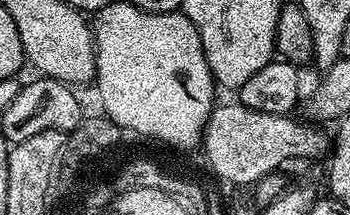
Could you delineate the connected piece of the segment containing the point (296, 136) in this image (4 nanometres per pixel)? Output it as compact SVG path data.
M238 102L222 104L214 107L208 118L201 148L207 151L207 160L212 170L231 184L254 186L263 176L282 169L286 160L295 160L298 156L315 160L318 156L328 155L329 136L319 129L322 127L306 128L291 116L249 110Z

